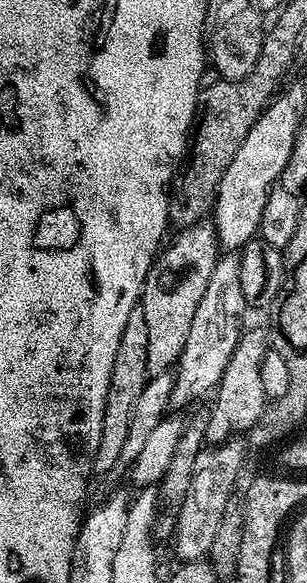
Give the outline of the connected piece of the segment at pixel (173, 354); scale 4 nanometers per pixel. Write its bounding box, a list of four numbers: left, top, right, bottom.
[140,222,220,376]

